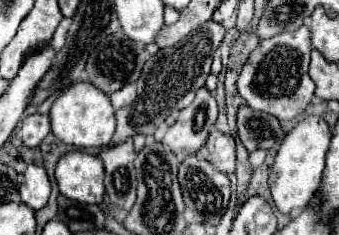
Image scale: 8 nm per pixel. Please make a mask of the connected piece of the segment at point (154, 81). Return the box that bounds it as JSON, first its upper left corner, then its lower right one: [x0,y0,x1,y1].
[113,21,225,143]

